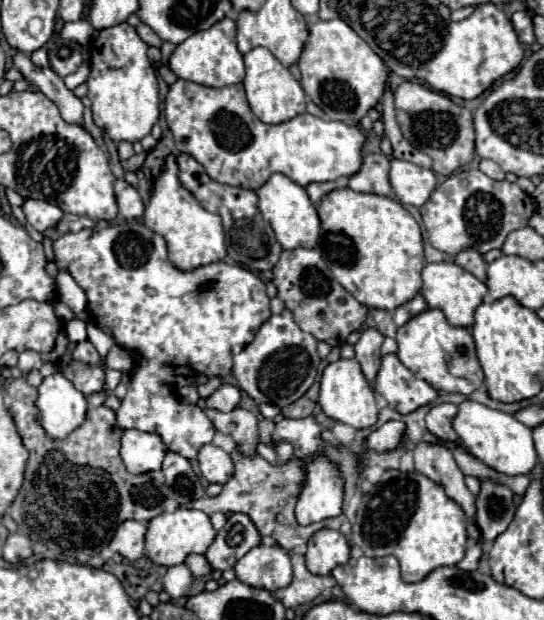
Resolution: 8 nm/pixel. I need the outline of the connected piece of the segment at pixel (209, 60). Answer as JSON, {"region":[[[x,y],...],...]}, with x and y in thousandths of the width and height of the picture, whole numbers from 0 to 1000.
{"region":[[[412,26],[382,48],[357,52],[349,61],[342,61],[335,71],[324,74],[324,81],[313,90],[313,110],[335,129],[349,129],[349,132],[393,139],[393,142],[445,132],[449,129],[449,97],[445,97],[445,87],[438,84],[438,74],[434,74],[430,32]]]}

